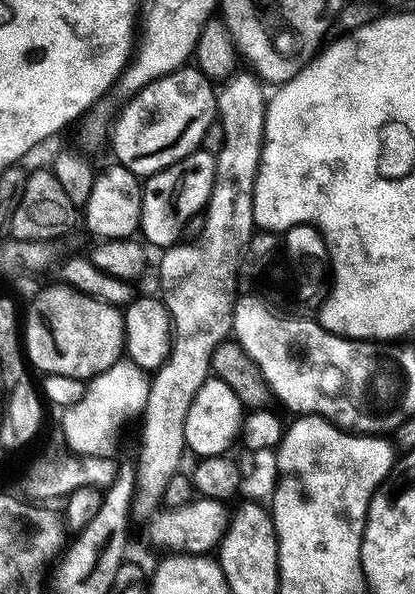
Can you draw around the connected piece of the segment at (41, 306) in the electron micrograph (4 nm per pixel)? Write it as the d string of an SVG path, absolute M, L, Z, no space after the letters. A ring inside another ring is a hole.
M66 283L41 290L23 323L24 352L28 362L44 374L61 374L88 381L122 358L126 348L124 312Z

